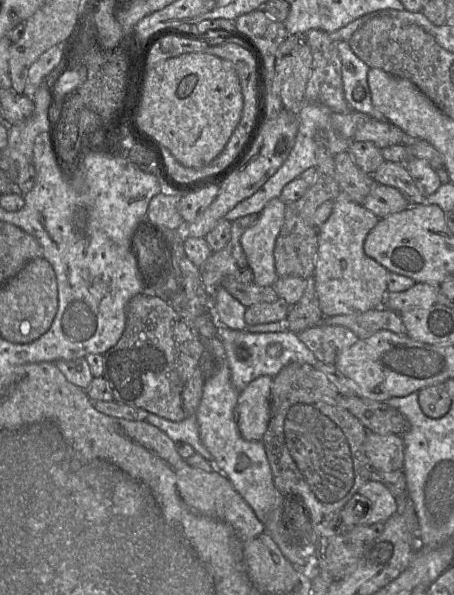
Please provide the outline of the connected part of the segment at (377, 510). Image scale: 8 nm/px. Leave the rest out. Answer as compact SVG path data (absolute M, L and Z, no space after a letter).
M368 480L358 493L370 502L370 505L363 502L362 515L354 515L352 518L353 527L357 525L370 526L374 523L384 523L392 515L397 513L398 500L390 490L382 483Z

